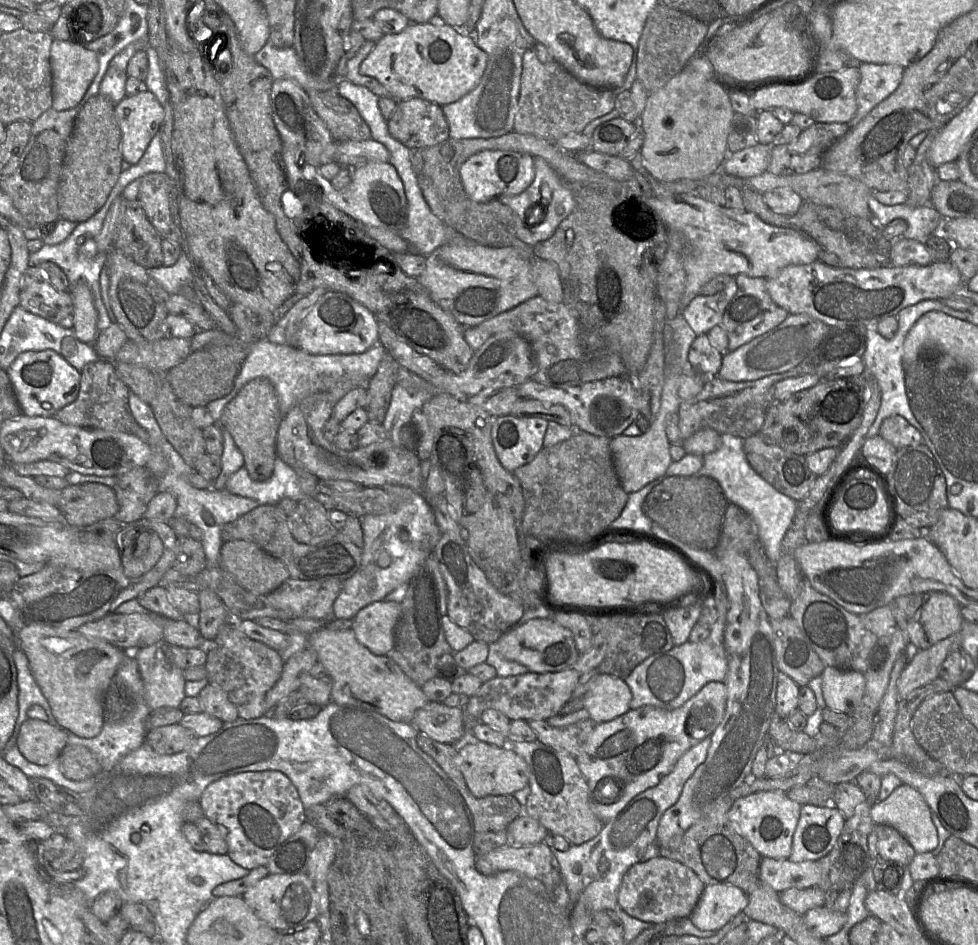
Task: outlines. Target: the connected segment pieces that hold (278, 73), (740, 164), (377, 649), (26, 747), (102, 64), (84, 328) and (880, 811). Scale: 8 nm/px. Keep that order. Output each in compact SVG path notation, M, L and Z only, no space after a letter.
M267 42L253 55L254 59L265 66L273 79L291 79L305 91L328 90L338 86L339 77L320 79L309 73L301 63L294 47L277 48Z
M758 143L734 153L728 153L721 170L738 178L750 178L767 171L772 145Z
M377 601L362 608L352 619L357 640L373 654L388 656L394 647L394 633L401 615L401 603Z
M28 717L19 729L16 745L29 762L45 766L59 759L62 750L67 745L67 740L68 734L60 725L56 726L47 721Z
M122 15L116 27L105 36L86 44L86 48L95 52L99 61L99 69L92 83L87 89L81 104L99 93L100 84L107 72L111 60L130 44L138 42L133 40L132 32L136 31L136 15Z
M85 281L70 286L74 307L73 331L76 337L87 344L94 344L100 331L97 328L98 314L92 292Z
M902 783L884 800L873 802L871 817L874 824L888 824L896 828L913 846L916 853L932 852L938 844L938 833L928 803L913 787Z

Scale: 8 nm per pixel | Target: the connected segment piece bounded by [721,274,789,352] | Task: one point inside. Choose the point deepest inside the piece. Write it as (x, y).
(751, 312)

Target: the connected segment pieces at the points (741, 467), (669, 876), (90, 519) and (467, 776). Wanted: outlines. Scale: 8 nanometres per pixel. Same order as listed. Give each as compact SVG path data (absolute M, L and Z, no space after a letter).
M721 434L719 449L704 455L702 468L693 475L714 478L721 486L728 502L738 505L751 515L757 526L759 541L768 558L776 563L782 552L784 536L796 514L798 502L779 492L751 467L743 444L744 439L741 437Z
M658 856L631 866L622 878L619 906L630 916L650 924L663 924L690 917L706 885L687 866Z
M101 483L69 484L61 493L58 509L64 515L66 524L74 528L86 528L101 520L114 518L119 510L115 492Z
M469 722L466 723L464 742L458 745L458 764L468 789L478 798L490 795L513 795L529 784L529 768L525 760L509 746L499 748L482 741L473 740L473 728L470 732Z

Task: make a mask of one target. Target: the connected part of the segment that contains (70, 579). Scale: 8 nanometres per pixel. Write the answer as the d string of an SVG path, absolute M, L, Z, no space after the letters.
M139 519L135 524L148 528L150 534L156 533L163 542L163 553L157 563L145 574L130 577L125 575L122 564L127 559L126 539L121 542L119 570L78 571L62 566L45 565L40 571L21 577L9 594L24 623L40 623L64 630L77 630L87 622L95 621L115 613L122 603L137 599L147 590L161 585L165 572L175 559L177 537L168 523Z

